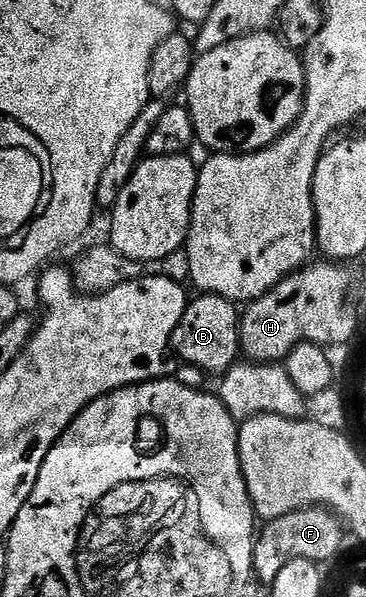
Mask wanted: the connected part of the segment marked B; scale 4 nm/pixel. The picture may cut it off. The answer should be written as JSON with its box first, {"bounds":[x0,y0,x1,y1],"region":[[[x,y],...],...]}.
{"bounds":[172,294,240,374],"region":[[[198,294],[187,303],[184,314],[174,331],[172,341],[173,351],[178,351],[178,356],[186,364],[199,368],[202,372],[218,372],[225,374],[233,368],[240,356],[240,345],[238,343],[238,322],[240,319],[240,308],[237,303],[223,296],[212,296],[209,294]]]}

